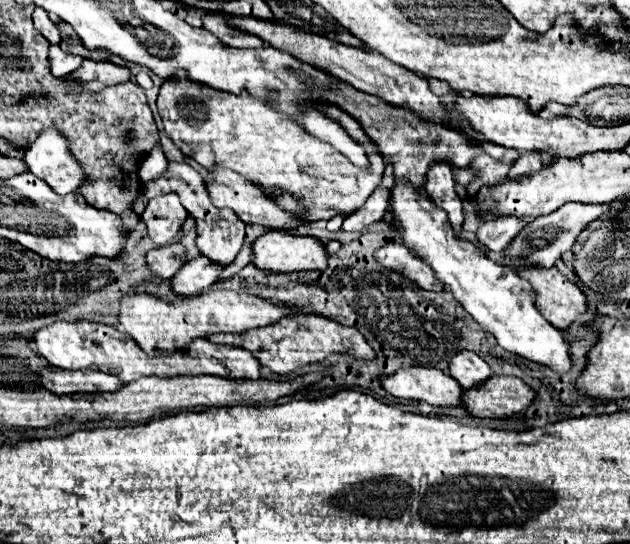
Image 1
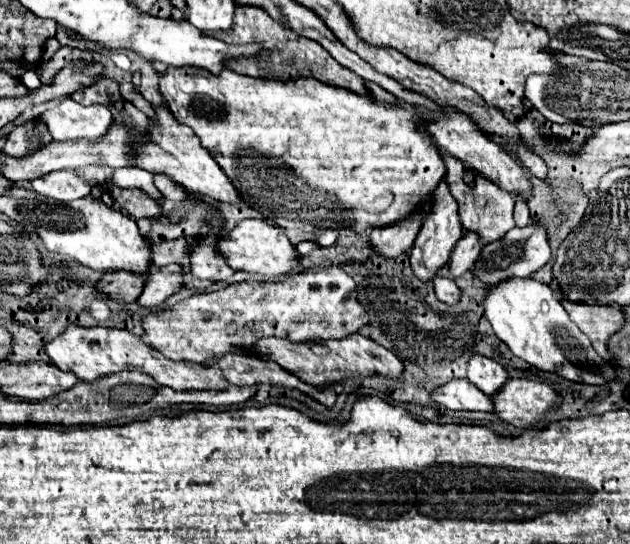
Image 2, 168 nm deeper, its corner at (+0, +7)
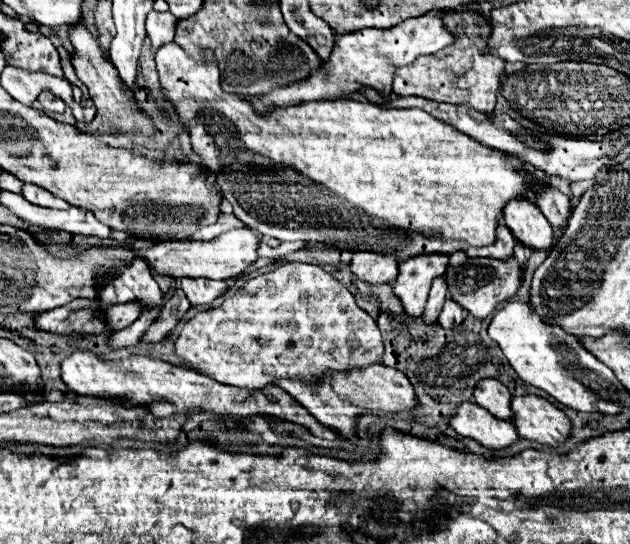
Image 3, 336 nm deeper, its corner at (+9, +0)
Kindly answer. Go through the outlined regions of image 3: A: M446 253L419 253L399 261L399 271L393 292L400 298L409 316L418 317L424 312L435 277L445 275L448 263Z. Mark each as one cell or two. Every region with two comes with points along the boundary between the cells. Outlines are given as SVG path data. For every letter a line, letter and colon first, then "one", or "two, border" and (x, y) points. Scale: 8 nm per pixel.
A: one

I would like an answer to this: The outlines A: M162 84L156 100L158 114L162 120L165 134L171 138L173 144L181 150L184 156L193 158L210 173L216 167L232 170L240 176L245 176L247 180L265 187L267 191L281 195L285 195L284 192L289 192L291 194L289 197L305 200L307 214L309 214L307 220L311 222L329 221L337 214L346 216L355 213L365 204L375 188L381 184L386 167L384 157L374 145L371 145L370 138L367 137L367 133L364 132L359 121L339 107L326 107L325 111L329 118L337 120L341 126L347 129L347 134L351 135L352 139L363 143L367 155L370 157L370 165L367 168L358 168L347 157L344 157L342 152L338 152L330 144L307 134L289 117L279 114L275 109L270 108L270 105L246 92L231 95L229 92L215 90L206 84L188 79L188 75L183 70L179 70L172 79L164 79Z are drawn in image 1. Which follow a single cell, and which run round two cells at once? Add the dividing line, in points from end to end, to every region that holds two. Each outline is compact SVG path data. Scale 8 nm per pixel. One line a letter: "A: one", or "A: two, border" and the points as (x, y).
A: one

